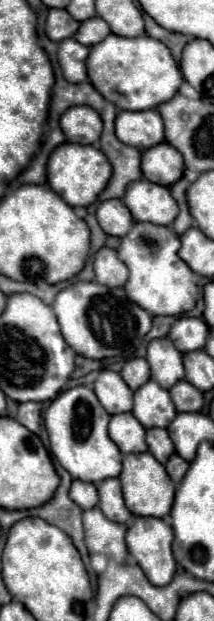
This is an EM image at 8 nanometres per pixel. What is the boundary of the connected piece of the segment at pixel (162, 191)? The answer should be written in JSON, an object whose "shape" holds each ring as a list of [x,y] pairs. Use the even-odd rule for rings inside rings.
{"shape":[[[146,178],[130,184],[124,200],[136,222],[152,222],[168,226],[178,216],[178,204],[172,198],[170,190]]]}

